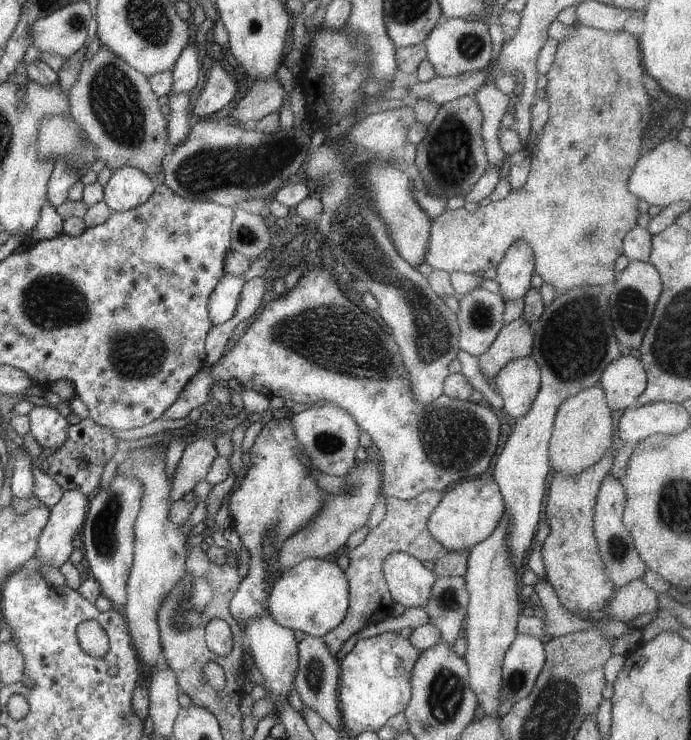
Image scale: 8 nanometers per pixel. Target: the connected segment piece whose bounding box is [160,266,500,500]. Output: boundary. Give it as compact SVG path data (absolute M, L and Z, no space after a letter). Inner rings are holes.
M315 266L304 270L295 286L265 304L259 317L244 331L230 351L223 353L213 365L205 364L193 374L181 389L177 400L163 411L160 418L169 425L186 418L193 408L203 407L210 398L213 383L226 385L235 380L243 389L258 392L268 399L280 396L288 404L313 404L317 400L325 400L345 409L360 430L371 437L381 454L380 493L383 497L409 500L423 491L441 492L455 480L479 476L489 466L489 460L497 448L500 424L493 410L467 399L452 399L443 394L427 404L421 404L412 397L407 376L393 337L343 296L330 268Z

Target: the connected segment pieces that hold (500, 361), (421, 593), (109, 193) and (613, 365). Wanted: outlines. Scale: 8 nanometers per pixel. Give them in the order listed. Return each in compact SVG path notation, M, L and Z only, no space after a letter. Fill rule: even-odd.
M523 317L503 325L491 346L477 357L481 374L485 378L495 378L507 361L529 356L533 344L532 328Z
M392 552L382 560L381 570L396 603L413 608L427 602L436 576L420 560L404 552Z
M123 167L111 172L103 187L102 201L117 212L128 211L140 205L153 192L155 182L144 172Z
M635 353L625 356L621 355L607 364L597 384L602 388L605 402L611 411L624 410L630 406L646 387L646 372Z

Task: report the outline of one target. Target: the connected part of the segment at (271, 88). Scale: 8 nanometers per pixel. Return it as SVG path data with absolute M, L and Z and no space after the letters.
M275 76L266 81L257 81L228 112L228 116L239 122L257 122L282 105L284 88Z

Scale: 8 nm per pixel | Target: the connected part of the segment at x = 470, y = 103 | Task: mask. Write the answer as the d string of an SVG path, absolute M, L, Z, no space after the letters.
M464 96L458 99L443 103L438 108L435 118L426 126L425 136L416 144L414 163L411 167L412 172L417 178L424 181L425 190L444 199L453 196L465 196L473 184L487 168L488 160L484 153L483 141L481 138L482 112L474 97Z

